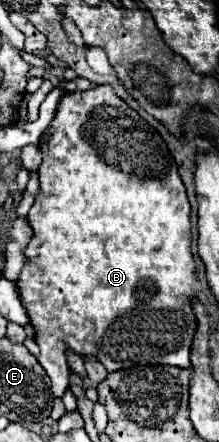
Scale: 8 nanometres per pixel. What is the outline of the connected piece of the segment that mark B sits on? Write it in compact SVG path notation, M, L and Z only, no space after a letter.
M96 86L90 90L76 90L66 92L56 108L56 116L44 132L40 142L42 150L42 164L38 168L40 176L40 192L36 194L36 202L32 204L26 220L32 228L32 238L22 250L26 256L26 264L16 280L22 306L28 312L30 324L36 330L36 344L40 346L38 362L46 370L48 378L52 380L52 394L62 398L68 388L68 368L66 368L66 350L72 350L84 358L96 358L104 364L108 372L126 370L140 364L170 364L178 368L190 368L190 344L196 332L196 316L192 314L190 300L194 298L192 282L194 282L194 268L196 262L192 258L192 234L190 234L190 202L186 198L184 184L178 176L178 168L174 158L170 156L164 140L160 134L148 126L148 122L134 112L124 100L120 100L110 86Z

